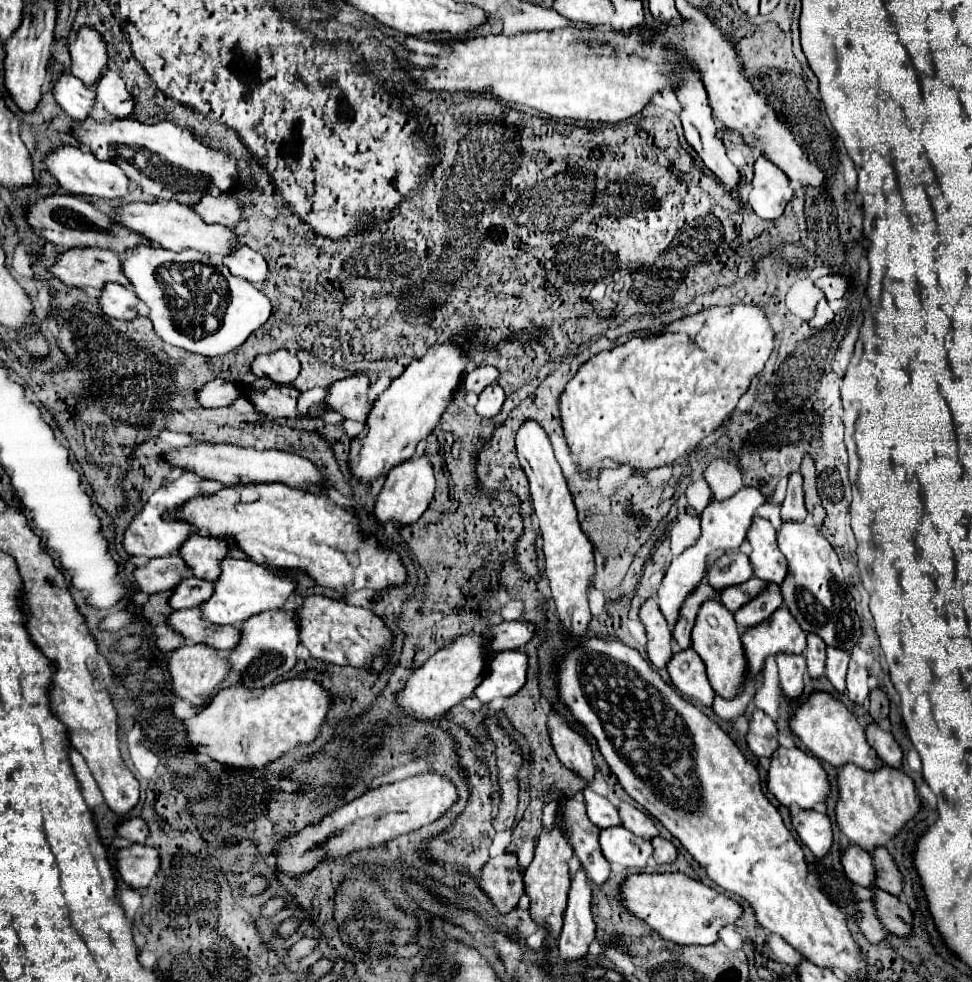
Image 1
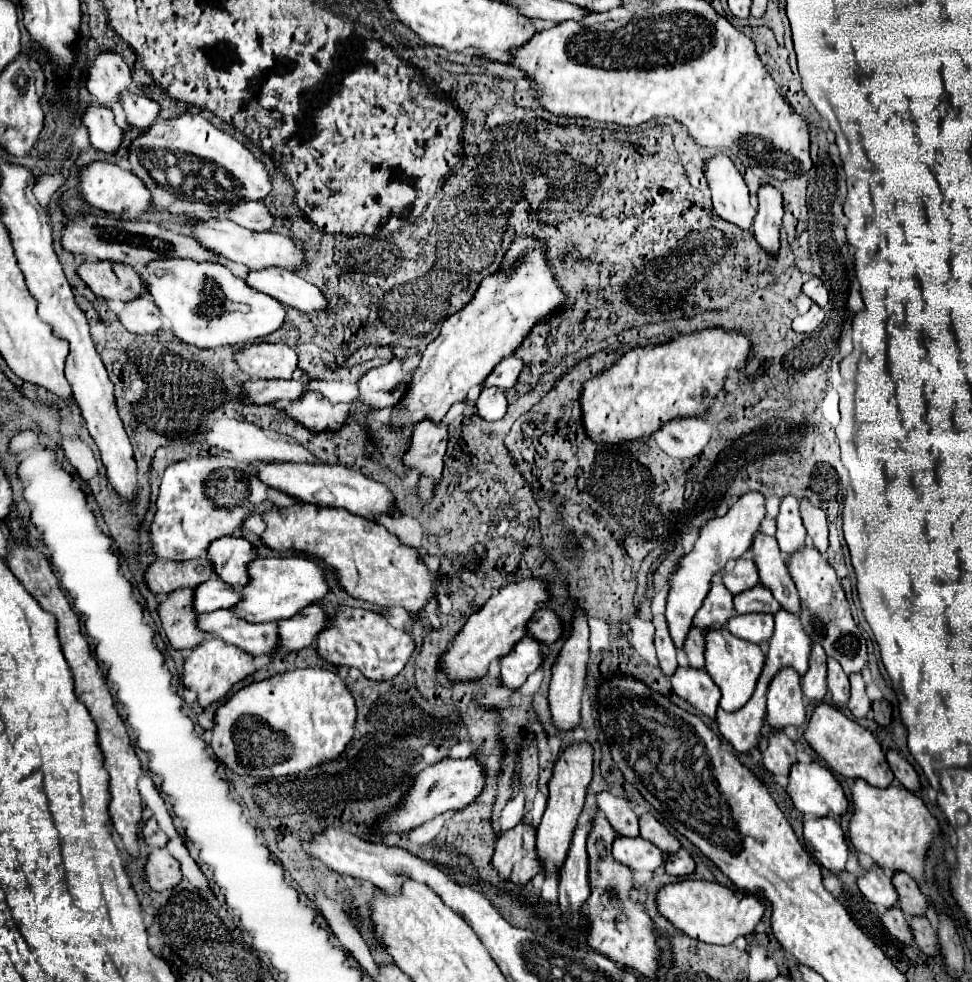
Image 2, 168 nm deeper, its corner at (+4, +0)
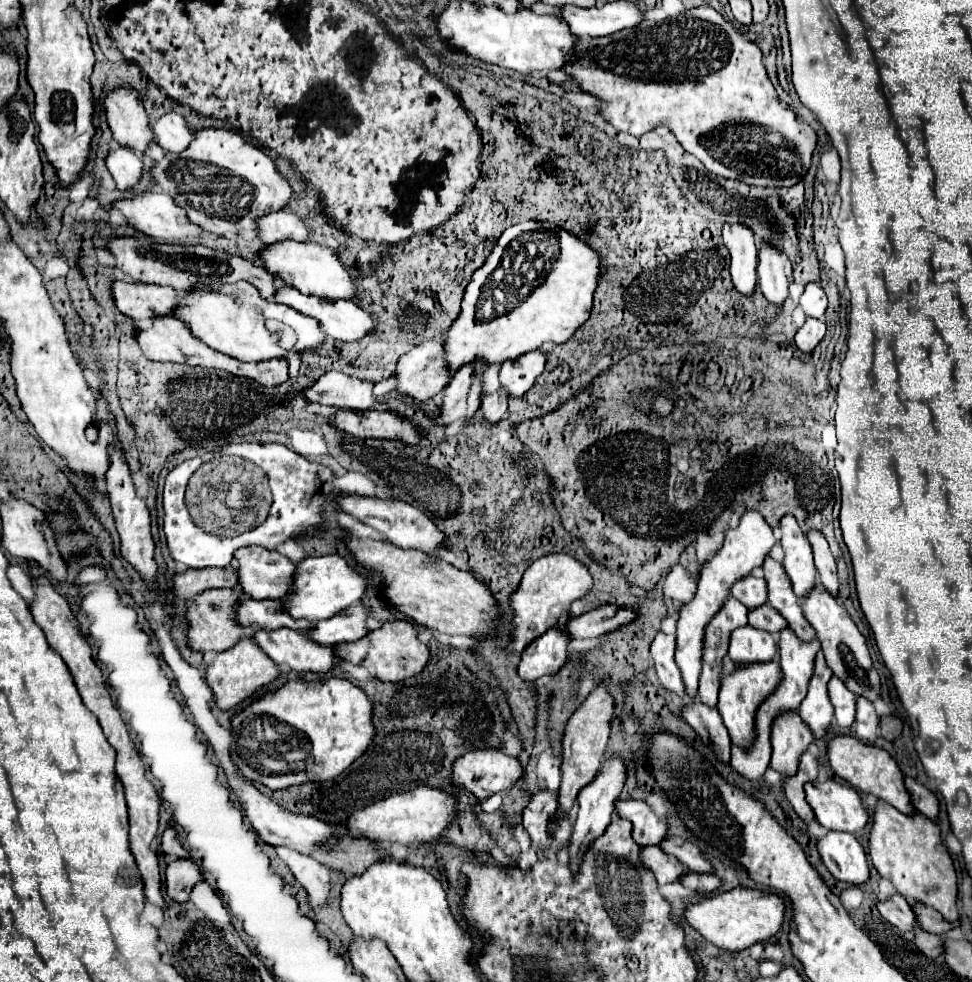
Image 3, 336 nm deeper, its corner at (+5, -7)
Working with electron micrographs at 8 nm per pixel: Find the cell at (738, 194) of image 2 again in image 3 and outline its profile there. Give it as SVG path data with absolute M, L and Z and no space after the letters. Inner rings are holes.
M724 225L722 237L732 259L730 275L734 287L746 297L754 295L758 285L758 275L756 275L758 249L754 245L754 237L750 229L742 225Z

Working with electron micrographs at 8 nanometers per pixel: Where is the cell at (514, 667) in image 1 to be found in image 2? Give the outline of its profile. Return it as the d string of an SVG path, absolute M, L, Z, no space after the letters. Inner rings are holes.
M525 636L515 644L515 648L507 656L501 658L499 670L501 686L507 686L511 690L519 688L541 666L541 660L543 660L541 644Z

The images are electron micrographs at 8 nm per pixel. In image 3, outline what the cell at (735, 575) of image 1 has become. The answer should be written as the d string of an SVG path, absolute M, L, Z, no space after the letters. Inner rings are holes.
M744 577L742 581L734 583L732 595L742 601L748 609L756 609L768 603L768 591L764 591L764 579L760 577Z

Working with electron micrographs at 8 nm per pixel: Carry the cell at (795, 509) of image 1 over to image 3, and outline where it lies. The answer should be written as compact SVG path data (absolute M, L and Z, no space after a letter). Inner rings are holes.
M790 515L782 517L780 529L782 529L782 549L786 553L784 569L792 581L794 595L802 603L804 597L816 585L816 567L812 559L812 549L794 517Z

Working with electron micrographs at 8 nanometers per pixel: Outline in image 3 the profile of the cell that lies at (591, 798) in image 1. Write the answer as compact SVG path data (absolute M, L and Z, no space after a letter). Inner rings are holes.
M642 799L616 801L616 811L634 825L634 841L638 845L660 845L668 835L668 821L658 817L652 807Z

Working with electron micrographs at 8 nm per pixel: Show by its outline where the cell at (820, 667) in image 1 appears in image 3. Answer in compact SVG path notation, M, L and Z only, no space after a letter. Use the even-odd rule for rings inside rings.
M820 651L816 655L816 669L814 669L814 677L810 681L810 689L806 699L800 705L800 717L802 721L808 725L808 729L814 733L816 739L822 739L830 727L830 721L834 717L834 707L828 699L828 691L826 685L832 677L832 669L826 665L824 653Z

